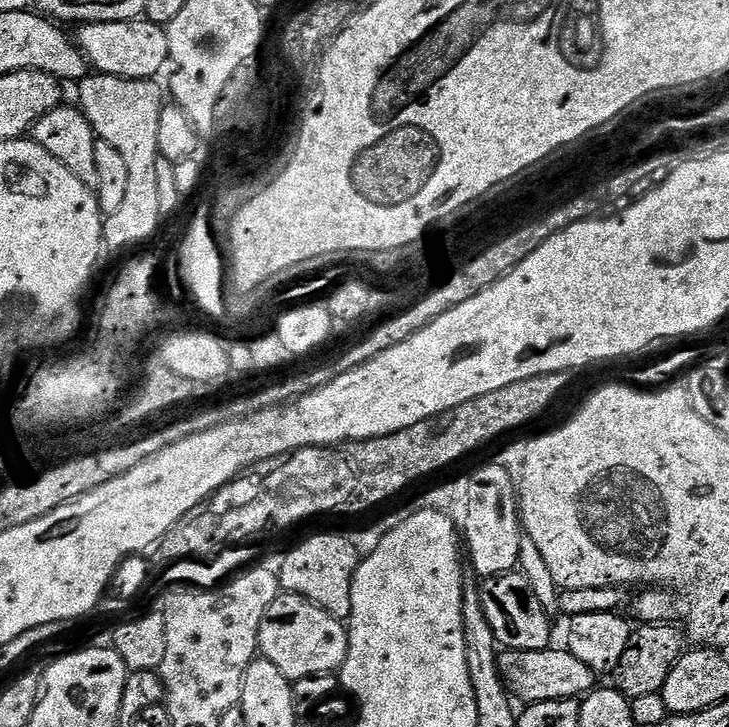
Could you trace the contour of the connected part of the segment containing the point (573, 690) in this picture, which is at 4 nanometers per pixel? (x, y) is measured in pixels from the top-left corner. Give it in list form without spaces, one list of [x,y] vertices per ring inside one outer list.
[[[549,646],[544,650],[513,652],[504,650],[499,653],[500,675],[513,697],[521,696],[528,704],[543,700],[574,700],[583,698],[598,684],[598,674],[586,662],[578,662],[574,654],[563,647]]]

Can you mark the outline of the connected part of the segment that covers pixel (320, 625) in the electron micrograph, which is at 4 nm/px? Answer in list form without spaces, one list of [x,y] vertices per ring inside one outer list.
[[[281,594],[262,618],[258,652],[263,659],[274,662],[284,677],[293,682],[311,676],[336,674],[348,653],[348,629],[306,598]]]

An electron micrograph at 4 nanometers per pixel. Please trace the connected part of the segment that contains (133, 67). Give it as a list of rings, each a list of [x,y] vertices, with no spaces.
[[[146,18],[126,22],[98,22],[81,24],[74,39],[80,45],[89,65],[97,73],[127,80],[150,80],[159,77],[168,59],[168,33],[165,25]]]

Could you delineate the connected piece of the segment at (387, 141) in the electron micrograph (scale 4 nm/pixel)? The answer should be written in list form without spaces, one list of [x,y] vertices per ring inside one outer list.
[[[425,124],[386,126],[382,135],[372,140],[372,144],[357,150],[352,163],[348,164],[350,194],[360,196],[374,209],[404,208],[404,204],[412,204],[412,200],[416,200],[416,196],[428,188],[440,164],[444,164],[442,139]]]

